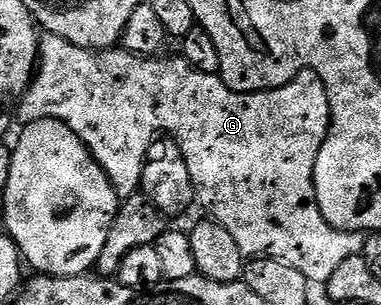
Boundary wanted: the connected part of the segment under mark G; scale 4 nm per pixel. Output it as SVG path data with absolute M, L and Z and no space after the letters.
M44 33L40 39L40 60L36 67L36 73L32 77L30 87L18 101L18 105L20 105L19 124L25 126L42 119L54 119L60 121L66 127L70 127L70 131L74 131L74 135L78 135L78 139L82 139L84 146L92 152L94 160L106 171L110 183L116 188L117 198L120 199L137 196L142 171L144 165L148 162L148 152L152 142L161 135L167 135L169 138L175 139L190 167L190 179L196 188L198 205L201 205L208 212L205 214L211 220L217 221L219 225L226 227L226 231L230 231L230 236L238 242L238 251L242 251L245 259L269 257L294 267L294 271L302 271L302 275L306 275L309 283L316 283L316 281L327 283L330 275L334 275L334 271L338 271L338 267L342 267L342 263L346 263L346 259L361 256L364 251L365 234L342 233L335 229L333 225L326 223L326 219L316 202L315 164L318 163L318 151L322 151L322 143L326 143L328 128L332 125L328 92L318 74L313 69L304 69L290 83L286 83L277 89L267 89L261 93L239 93L230 87L226 87L226 83L219 75L203 73L194 67L190 67L184 62L183 56L166 56L140 56L136 53L129 53L121 47L103 51L83 49L58 35Z

